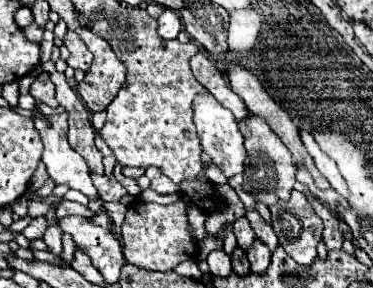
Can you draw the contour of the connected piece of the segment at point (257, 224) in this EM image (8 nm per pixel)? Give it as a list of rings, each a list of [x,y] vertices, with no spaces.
[[[236,187],[236,191],[238,191],[240,201],[242,201],[244,207],[246,207],[246,219],[250,221],[256,237],[258,237],[270,251],[274,251],[274,249],[278,247],[276,233],[272,231],[272,227],[270,227],[270,225],[260,217],[260,213],[256,211],[256,201],[252,199],[252,195],[248,195],[246,191],[242,191],[242,187]]]

